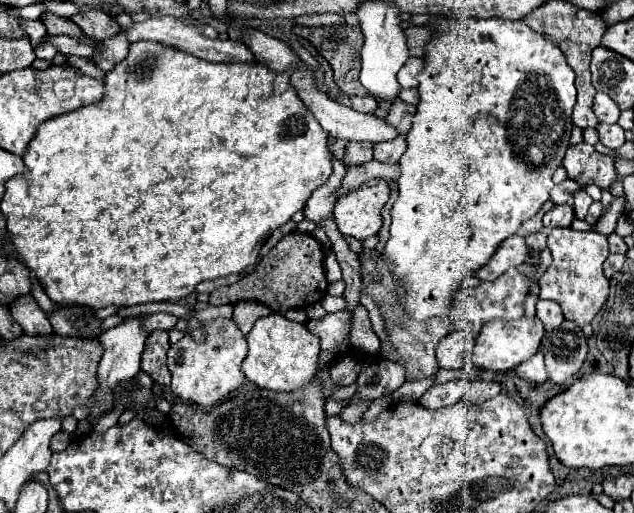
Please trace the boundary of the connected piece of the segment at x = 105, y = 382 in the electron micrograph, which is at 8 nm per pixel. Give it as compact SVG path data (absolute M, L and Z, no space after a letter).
M135 316L135 318L125 318L121 324L117 324L115 328L107 330L101 334L101 344L105 344L105 354L101 358L99 364L99 380L101 380L101 392L97 392L97 400L101 400L103 408L109 408L109 392L113 392L113 388L117 388L117 384L123 384L125 380L131 380L141 368L141 352L145 346L149 332L143 328L143 316Z

